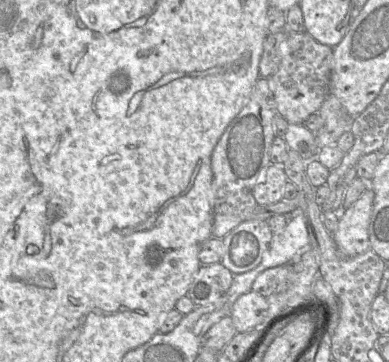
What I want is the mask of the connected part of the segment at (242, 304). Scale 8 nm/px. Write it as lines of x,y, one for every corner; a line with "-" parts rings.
253,290
239,296
230,314
237,332
245,332
260,326
268,308
267,297

